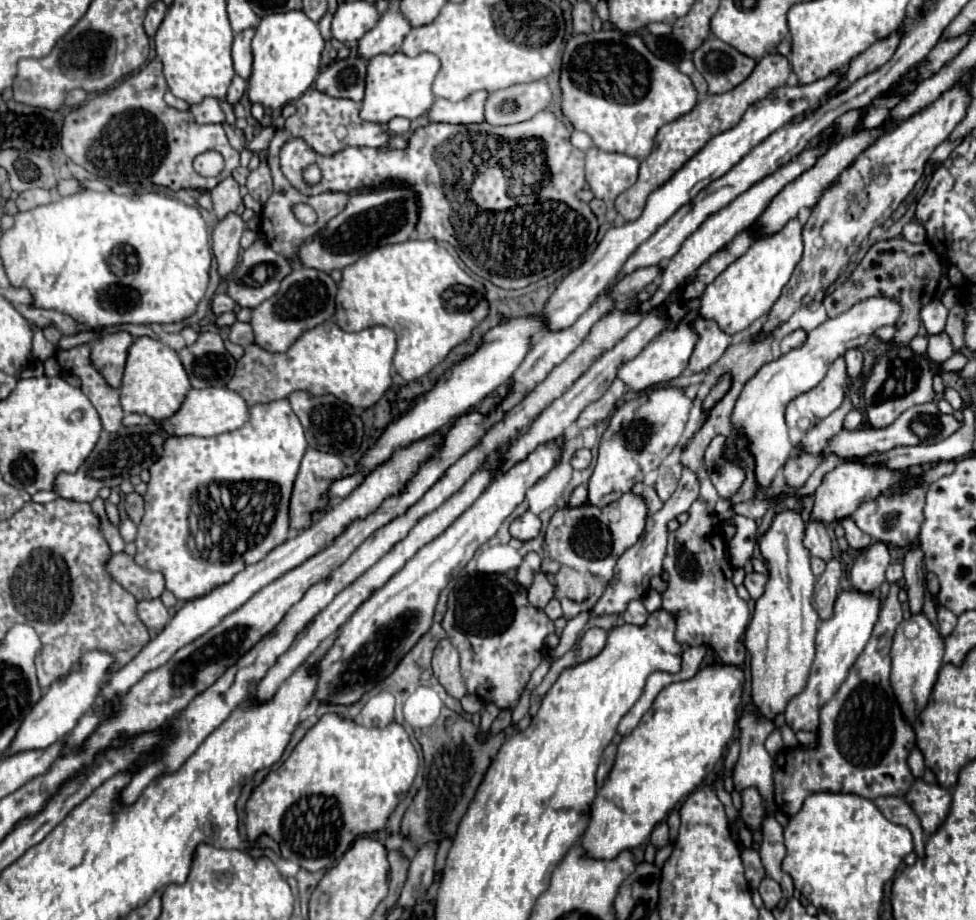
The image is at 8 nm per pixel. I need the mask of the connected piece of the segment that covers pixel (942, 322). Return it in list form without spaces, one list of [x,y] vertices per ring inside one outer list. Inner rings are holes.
[[[934,298],[930,304],[926,304],[926,308],[922,310],[922,322],[926,332],[932,334],[942,334],[944,326],[946,326],[946,318],[948,318],[948,310],[942,306],[942,302],[938,298]]]

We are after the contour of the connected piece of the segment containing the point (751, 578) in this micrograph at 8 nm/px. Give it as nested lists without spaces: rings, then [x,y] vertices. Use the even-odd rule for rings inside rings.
[[[758,572],[746,574],[746,580],[744,580],[744,584],[746,584],[746,588],[754,600],[758,600],[764,594],[766,582],[768,582],[768,574],[758,574]]]

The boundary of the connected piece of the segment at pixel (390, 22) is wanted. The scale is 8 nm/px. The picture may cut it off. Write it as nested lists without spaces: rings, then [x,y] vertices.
[[[398,10],[386,12],[378,24],[358,40],[358,56],[370,60],[378,54],[396,54],[410,30],[412,26]]]

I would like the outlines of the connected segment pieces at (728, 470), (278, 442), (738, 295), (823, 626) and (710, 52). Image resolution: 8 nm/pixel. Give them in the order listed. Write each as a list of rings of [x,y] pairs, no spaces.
[[[716,436],[710,448],[706,450],[706,470],[720,498],[730,498],[744,482],[744,472],[736,460],[734,462],[724,460],[722,452],[724,452],[724,438]]]
[[[276,400],[274,404],[256,404],[254,406],[254,418],[250,422],[246,422],[242,428],[234,430],[234,432],[224,432],[212,438],[198,438],[198,436],[182,436],[182,438],[174,438],[166,442],[166,452],[162,452],[162,460],[158,460],[158,464],[150,466],[150,482],[148,482],[148,492],[144,494],[146,500],[146,514],[142,518],[142,522],[138,524],[138,536],[136,536],[136,546],[138,552],[134,556],[136,564],[146,568],[146,570],[158,570],[164,574],[166,578],[166,588],[178,598],[178,600],[194,600],[200,596],[210,594],[218,584],[224,584],[226,580],[230,580],[230,566],[224,564],[224,560],[212,562],[212,560],[204,560],[204,558],[194,558],[192,552],[188,550],[186,542],[188,542],[188,514],[190,514],[190,496],[194,490],[198,490],[200,486],[212,484],[212,482],[266,482],[268,488],[268,502],[262,504],[262,510],[268,510],[268,520],[264,516],[264,526],[268,528],[268,532],[264,534],[264,538],[258,544],[252,546],[244,546],[244,550],[240,548],[238,554],[238,570],[242,570],[246,564],[254,564],[258,560],[262,560],[272,548],[280,546],[282,542],[286,542],[290,538],[290,526],[288,526],[288,502],[290,502],[290,492],[292,492],[292,484],[296,480],[298,468],[300,468],[300,460],[306,452],[306,438],[304,438],[304,430],[300,420],[296,418],[296,414],[290,408],[288,400]]]
[[[794,218],[778,234],[754,242],[738,260],[734,260],[722,274],[710,282],[702,296],[698,316],[714,320],[722,332],[736,334],[748,328],[754,320],[764,316],[778,300],[780,290],[790,280],[794,266],[802,258],[802,224]]]
[[[850,590],[850,592],[842,592],[838,596],[836,606],[834,606],[834,616],[830,620],[822,620],[818,626],[816,658],[814,658],[812,670],[810,670],[808,684],[798,696],[794,696],[794,700],[790,700],[790,704],[784,712],[786,724],[794,732],[796,730],[804,730],[804,732],[818,730],[820,708],[836,694],[840,684],[846,680],[848,670],[852,668],[854,660],[858,658],[862,648],[870,640],[870,634],[878,620],[878,614],[880,614],[880,600],[874,594],[862,594],[862,592]]]
[[[710,36],[694,54],[696,70],[706,78],[710,94],[724,94],[744,82],[756,66],[754,58],[740,54],[734,46]]]

